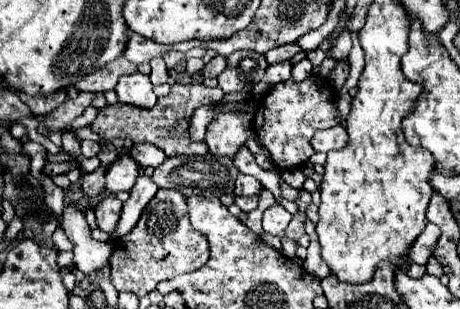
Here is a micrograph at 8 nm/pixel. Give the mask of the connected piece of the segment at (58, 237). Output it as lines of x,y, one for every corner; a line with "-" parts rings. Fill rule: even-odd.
58,227
52,235
53,242
60,251
72,251
73,244
68,240
65,232
61,227

